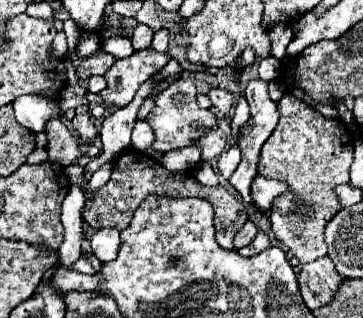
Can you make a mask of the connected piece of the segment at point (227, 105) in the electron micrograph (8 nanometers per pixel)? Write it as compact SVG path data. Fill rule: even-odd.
M210 90L208 98L214 102L214 108L220 116L228 116L234 106L234 94L230 90Z

